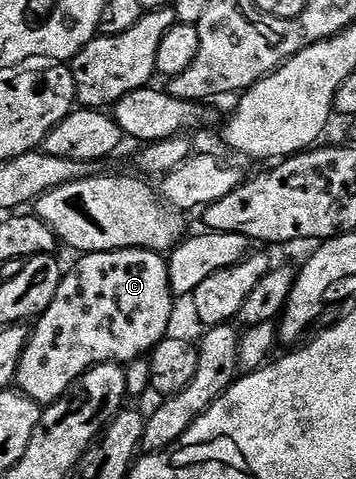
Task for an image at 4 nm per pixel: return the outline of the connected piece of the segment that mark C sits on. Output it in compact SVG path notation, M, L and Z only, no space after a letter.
M116 249L106 253L87 253L77 269L62 276L57 297L42 313L31 336L21 365L17 369L16 388L42 407L65 396L89 369L110 363L128 363L152 353L159 342L170 336L175 294L169 282L169 263L151 249Z

